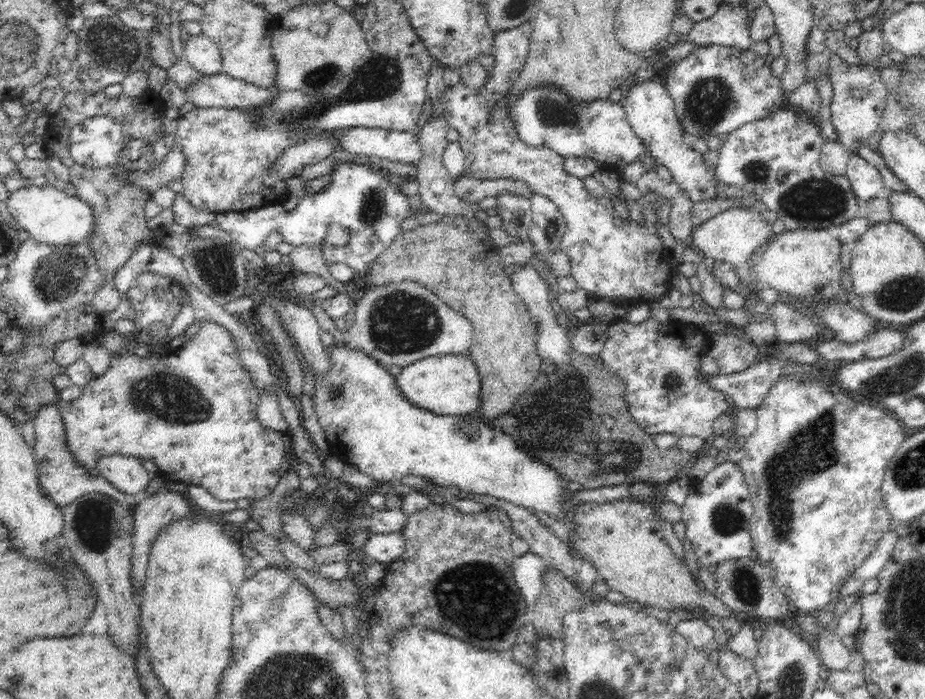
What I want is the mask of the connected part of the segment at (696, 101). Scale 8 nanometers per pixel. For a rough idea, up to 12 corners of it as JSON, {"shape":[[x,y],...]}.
{"shape":[[698,46],[665,70],[683,132],[724,139],[781,108],[750,49]]}

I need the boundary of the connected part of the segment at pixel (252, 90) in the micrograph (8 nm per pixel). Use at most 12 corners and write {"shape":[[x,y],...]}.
{"shape":[[224,73],[205,75],[184,90],[200,108],[252,110],[276,98]]}

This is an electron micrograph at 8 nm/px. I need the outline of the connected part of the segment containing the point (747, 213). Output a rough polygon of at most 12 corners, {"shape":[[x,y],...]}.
{"shape":[[734,207],[694,227],[703,257],[752,278],[749,261],[772,236],[762,212]]}

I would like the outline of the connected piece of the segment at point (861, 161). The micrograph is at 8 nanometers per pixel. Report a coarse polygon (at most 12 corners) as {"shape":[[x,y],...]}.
{"shape":[[848,152],[845,177],[859,202],[884,186],[878,169]]}

